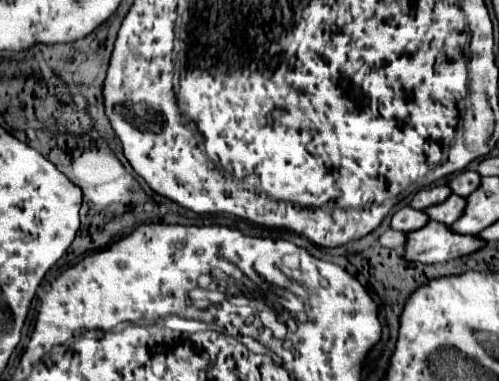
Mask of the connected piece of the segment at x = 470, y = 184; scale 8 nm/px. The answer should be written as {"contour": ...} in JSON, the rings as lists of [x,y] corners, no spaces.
{"contour":[[[462,170],[460,174],[448,180],[448,188],[462,198],[470,196],[478,188],[478,184],[480,184],[480,176],[474,170]]]}

